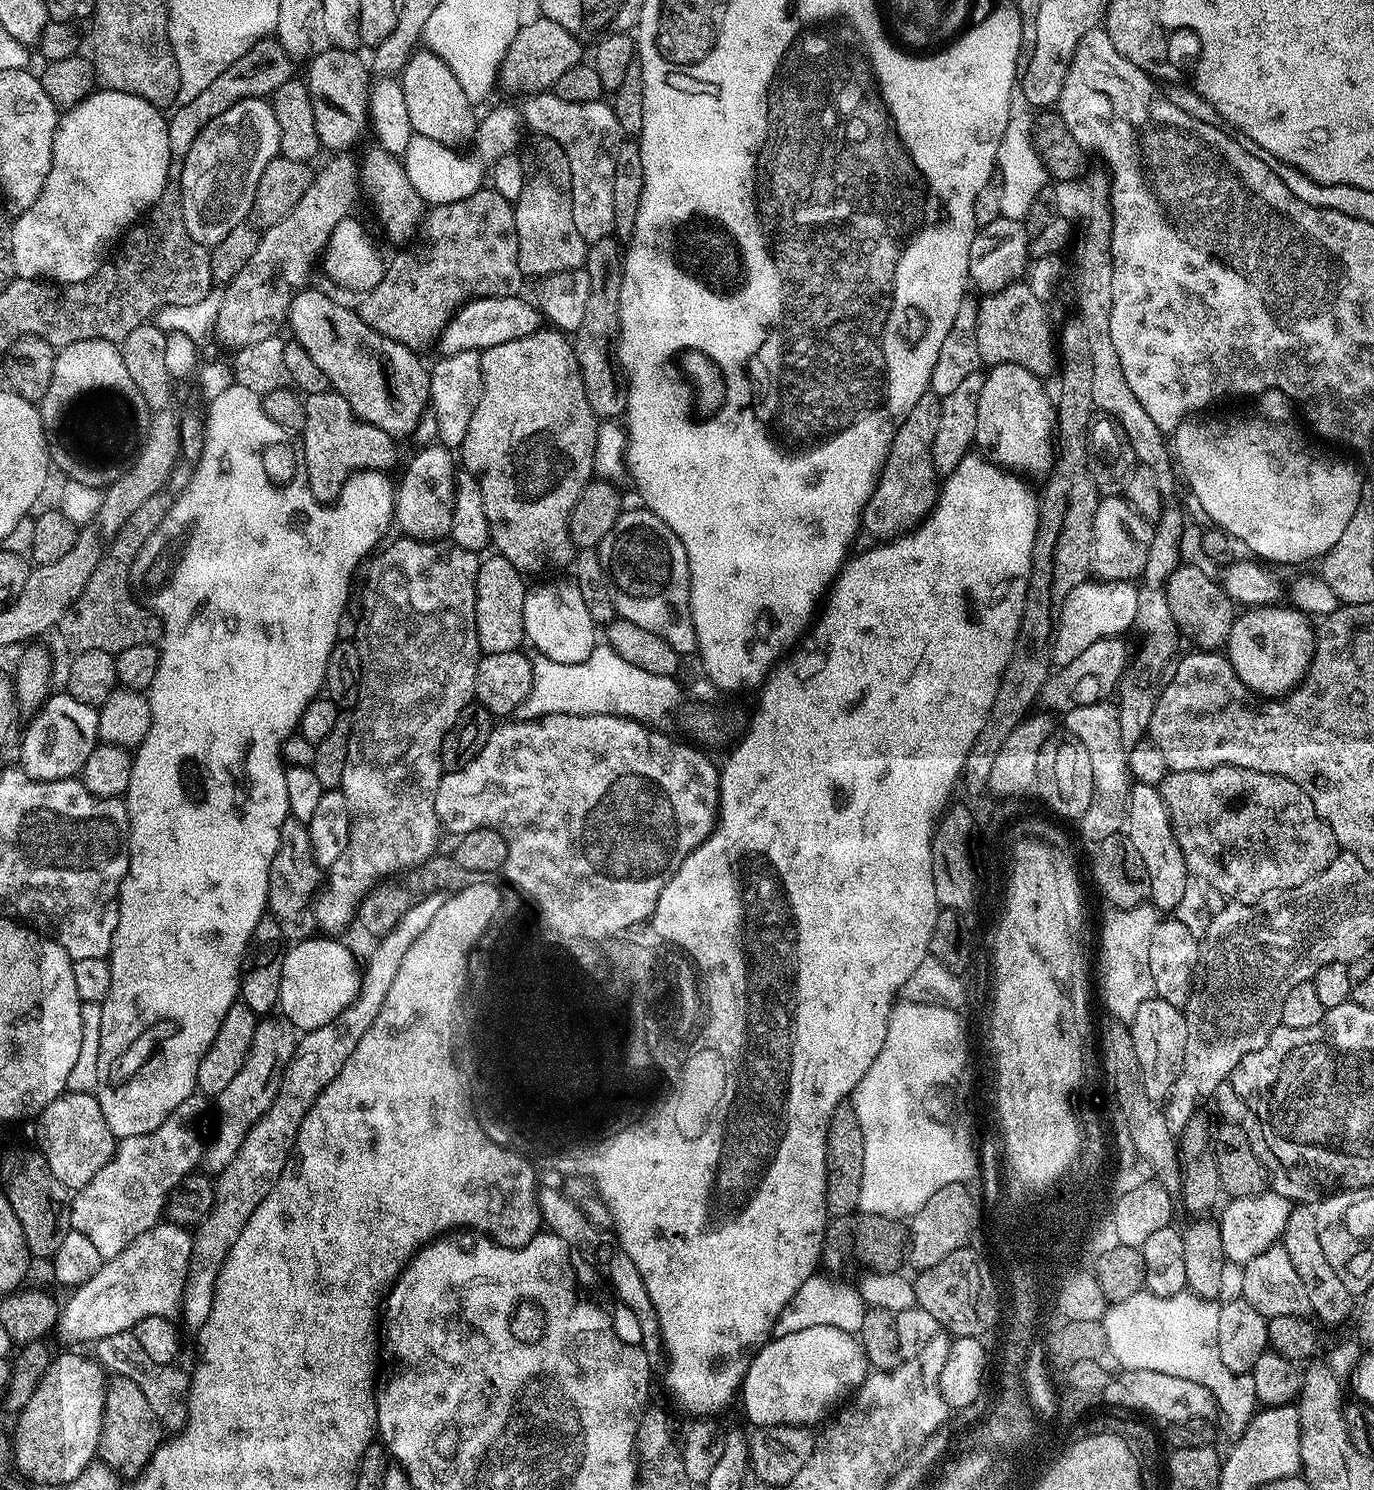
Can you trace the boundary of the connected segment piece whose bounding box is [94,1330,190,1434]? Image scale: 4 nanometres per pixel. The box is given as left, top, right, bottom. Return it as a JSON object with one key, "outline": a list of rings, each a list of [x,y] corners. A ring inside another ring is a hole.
{"outline":[[[135,1331],[110,1334],[110,1338],[95,1341],[94,1359],[100,1363],[101,1368],[107,1370],[113,1377],[121,1376],[130,1382],[135,1382],[138,1390],[146,1402],[150,1402],[150,1410],[158,1414],[158,1422],[163,1426],[165,1433],[179,1434],[184,1431],[188,1421],[188,1385],[190,1376],[183,1372],[176,1364],[159,1364],[147,1356],[146,1350],[138,1343]]]}

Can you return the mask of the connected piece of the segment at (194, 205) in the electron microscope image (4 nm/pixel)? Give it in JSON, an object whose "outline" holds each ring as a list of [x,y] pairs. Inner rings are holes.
{"outline":[[[267,99],[243,100],[211,120],[194,138],[182,166],[182,218],[186,218],[190,238],[211,246],[222,242],[234,226],[245,223],[254,202],[254,190],[258,190],[258,178],[262,178],[262,170],[278,155],[278,118],[274,118]]]}

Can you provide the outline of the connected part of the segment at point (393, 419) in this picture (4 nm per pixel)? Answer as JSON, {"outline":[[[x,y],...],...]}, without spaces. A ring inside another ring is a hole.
{"outline":[[[301,290],[292,298],[292,304],[288,308],[287,327],[292,327],[295,343],[301,344],[314,358],[315,364],[320,367],[322,374],[326,374],[331,391],[337,392],[346,402],[350,402],[350,410],[360,420],[368,424],[378,426],[378,430],[386,430],[393,438],[401,438],[407,434],[415,433],[417,425],[420,424],[420,417],[426,410],[429,403],[428,398],[428,377],[429,369],[424,368],[422,361],[416,357],[417,353],[405,344],[394,342],[378,330],[366,326],[359,311],[347,308],[336,300],[331,300],[324,292],[308,292]]]}

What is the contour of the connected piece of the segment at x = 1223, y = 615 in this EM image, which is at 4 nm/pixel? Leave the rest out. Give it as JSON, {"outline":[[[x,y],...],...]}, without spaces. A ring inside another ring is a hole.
{"outline":[[[1181,562],[1170,574],[1168,580],[1165,581],[1164,590],[1166,592],[1166,602],[1170,602],[1170,614],[1174,618],[1181,637],[1189,636],[1196,643],[1193,645],[1200,650],[1220,650],[1227,645],[1228,635],[1238,612],[1234,607],[1234,602],[1225,595],[1223,587],[1217,581],[1215,584],[1198,565]]]}

